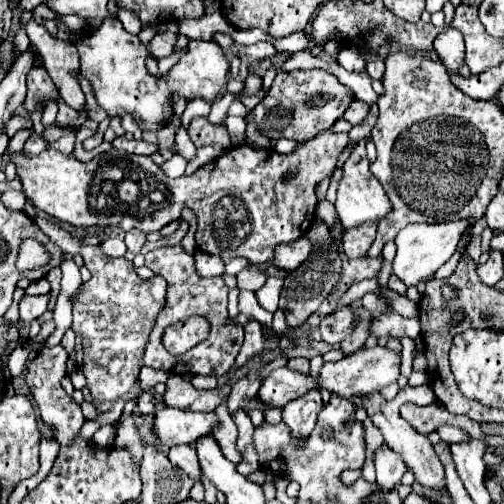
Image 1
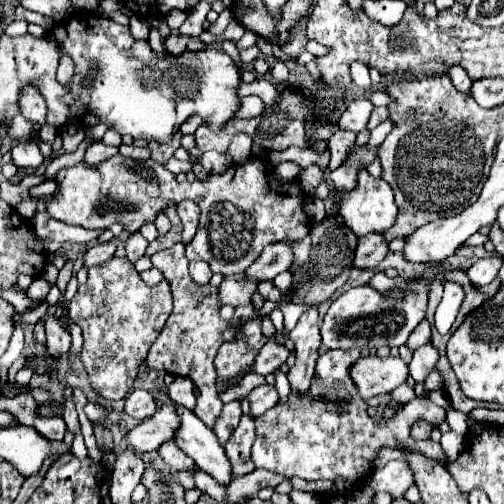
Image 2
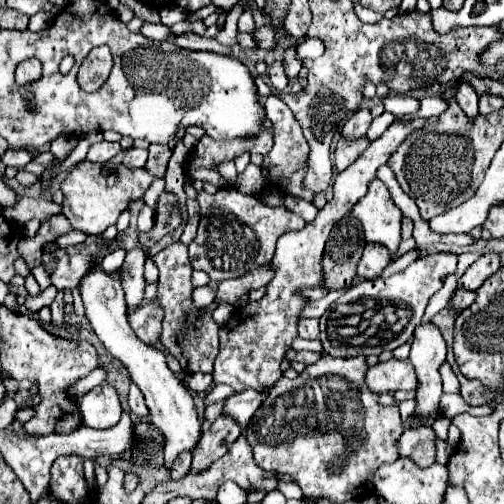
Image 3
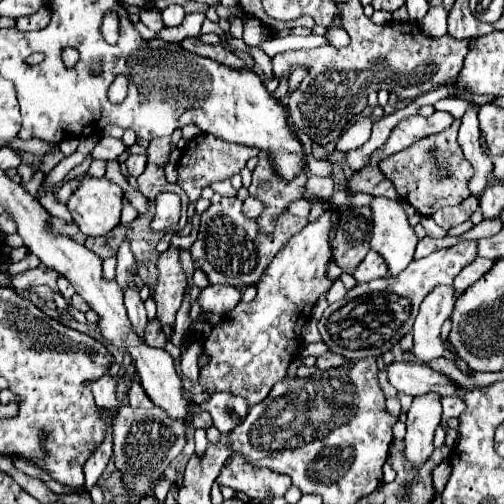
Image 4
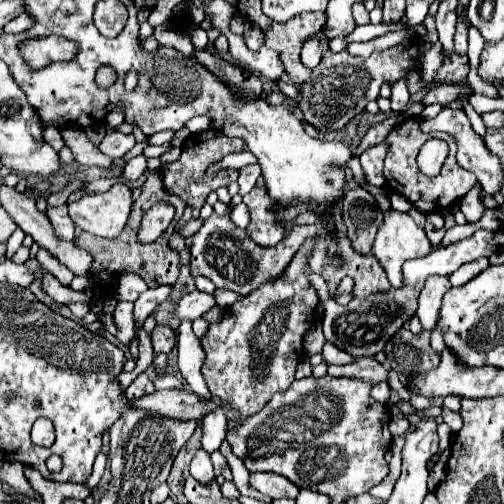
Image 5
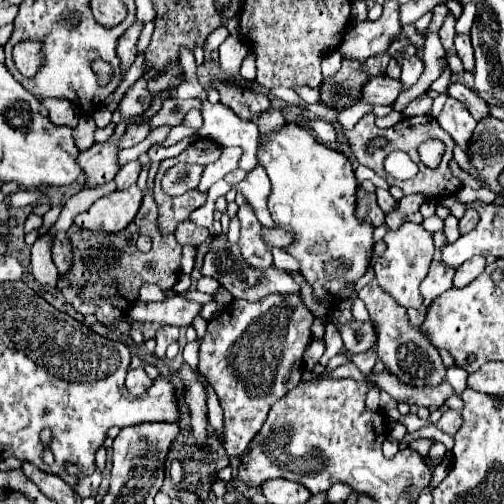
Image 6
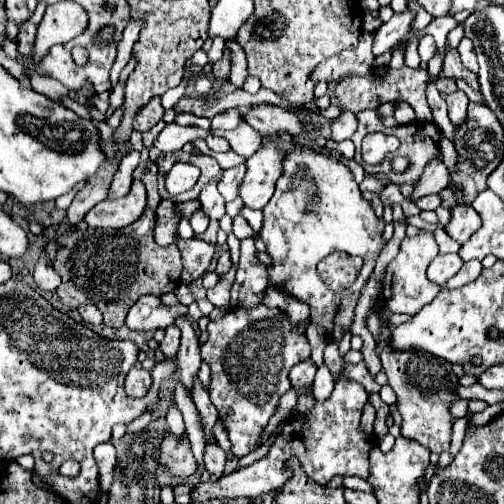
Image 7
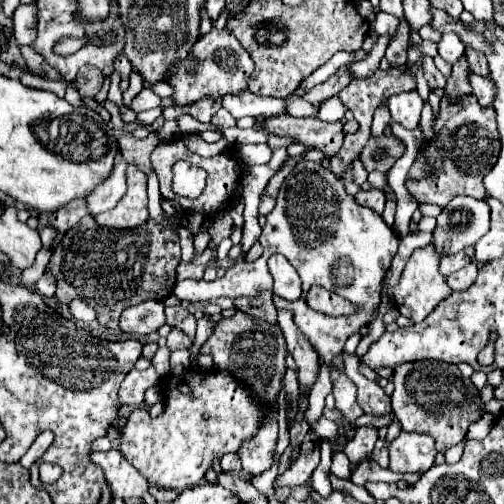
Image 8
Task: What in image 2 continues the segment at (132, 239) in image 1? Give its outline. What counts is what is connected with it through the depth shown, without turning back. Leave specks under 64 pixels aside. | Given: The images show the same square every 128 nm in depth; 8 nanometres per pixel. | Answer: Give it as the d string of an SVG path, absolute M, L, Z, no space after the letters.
M140 232L132 234L132 236L128 238L128 242L126 242L126 258L128 258L130 262L136 262L138 258L144 256L146 246L148 246L148 242L146 242L146 238L144 238Z

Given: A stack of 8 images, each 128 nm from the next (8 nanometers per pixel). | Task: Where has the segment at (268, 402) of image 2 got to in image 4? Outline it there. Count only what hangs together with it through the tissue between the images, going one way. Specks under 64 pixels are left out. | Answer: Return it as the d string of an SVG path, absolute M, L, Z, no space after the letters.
M228 392L212 394L208 402L204 404L190 404L190 414L198 414L202 410L208 410L214 418L214 426L220 432L232 432L236 424L242 424L244 416L248 414L248 402L242 396L232 396Z

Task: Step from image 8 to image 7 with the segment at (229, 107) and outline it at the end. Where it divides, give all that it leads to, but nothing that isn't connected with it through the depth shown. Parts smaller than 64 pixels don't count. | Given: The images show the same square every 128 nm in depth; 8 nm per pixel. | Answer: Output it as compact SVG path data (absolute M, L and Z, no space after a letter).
M226 40L226 48L230 50L230 82L236 88L240 88L246 78L246 66L248 66L244 50L240 50L236 40Z

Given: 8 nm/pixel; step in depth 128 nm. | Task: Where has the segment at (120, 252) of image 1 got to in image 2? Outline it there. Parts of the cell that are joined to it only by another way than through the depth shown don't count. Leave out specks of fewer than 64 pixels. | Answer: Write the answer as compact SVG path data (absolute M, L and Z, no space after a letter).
M104 242L104 244L94 244L88 252L86 252L86 258L84 258L84 266L90 268L94 264L102 264L106 260L110 260L116 252L116 244L114 242Z

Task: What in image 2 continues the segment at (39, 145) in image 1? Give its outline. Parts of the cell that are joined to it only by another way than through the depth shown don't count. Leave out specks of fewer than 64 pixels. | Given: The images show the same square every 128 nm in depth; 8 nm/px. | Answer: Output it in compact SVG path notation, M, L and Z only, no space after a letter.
M30 140L30 142L18 142L14 148L12 148L12 160L18 168L38 168L44 158L42 158L42 152L36 144L36 140Z

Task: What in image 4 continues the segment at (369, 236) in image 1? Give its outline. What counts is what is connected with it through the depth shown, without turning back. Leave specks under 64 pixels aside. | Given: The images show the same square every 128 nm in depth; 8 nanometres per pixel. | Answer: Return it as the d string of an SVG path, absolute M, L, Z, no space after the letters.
M370 250L368 256L364 258L364 262L358 264L358 268L354 272L354 278L356 278L356 282L370 282L374 278L386 276L386 272L388 272L388 266L384 264L382 256L378 252Z

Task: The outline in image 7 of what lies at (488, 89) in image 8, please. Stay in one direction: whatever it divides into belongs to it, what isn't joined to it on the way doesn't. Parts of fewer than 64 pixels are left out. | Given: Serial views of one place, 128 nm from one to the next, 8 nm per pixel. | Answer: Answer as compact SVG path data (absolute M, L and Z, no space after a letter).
M452 48L446 50L446 58L444 58L444 64L442 64L442 70L440 70L438 78L460 78L460 80L466 80L466 84L470 88L480 92L478 76L474 72L470 72L468 68L464 68L464 64L460 62L460 54Z

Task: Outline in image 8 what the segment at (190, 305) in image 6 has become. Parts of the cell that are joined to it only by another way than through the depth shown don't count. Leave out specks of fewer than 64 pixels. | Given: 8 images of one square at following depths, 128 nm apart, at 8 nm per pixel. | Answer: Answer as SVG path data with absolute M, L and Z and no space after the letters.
M144 300L144 304L126 308L120 316L120 328L126 334L150 334L166 324L164 304L160 300Z

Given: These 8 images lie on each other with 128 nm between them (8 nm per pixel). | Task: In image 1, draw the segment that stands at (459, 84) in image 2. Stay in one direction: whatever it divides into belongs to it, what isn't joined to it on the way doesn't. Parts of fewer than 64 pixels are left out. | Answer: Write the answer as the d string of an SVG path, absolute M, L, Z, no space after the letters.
M448 28L440 36L436 36L434 50L444 60L444 66L450 72L470 76L468 66L464 64L464 36L460 36L456 28Z

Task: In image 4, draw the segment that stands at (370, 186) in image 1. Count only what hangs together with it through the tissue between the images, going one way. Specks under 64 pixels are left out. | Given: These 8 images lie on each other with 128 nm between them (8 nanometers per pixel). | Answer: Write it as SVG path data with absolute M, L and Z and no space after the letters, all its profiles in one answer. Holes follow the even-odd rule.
M446 98L446 100L440 100L434 104L436 110L442 110L442 112L448 112L452 114L454 118L462 118L466 108L470 108L470 102L466 100L458 100L458 98ZM376 196L370 202L372 210L372 238L370 246L386 262L392 276L400 274L410 262L416 250L418 238L408 224L406 214L398 200Z

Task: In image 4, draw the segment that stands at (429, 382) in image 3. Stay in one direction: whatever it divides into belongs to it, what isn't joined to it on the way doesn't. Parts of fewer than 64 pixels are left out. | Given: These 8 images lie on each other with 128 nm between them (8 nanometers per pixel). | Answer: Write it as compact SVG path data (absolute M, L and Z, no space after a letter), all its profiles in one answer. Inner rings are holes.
M438 286L426 296L426 300L420 306L420 314L412 330L414 336L412 354L422 364L430 364L432 360L448 355L453 355L454 361L454 354L444 348L444 340L440 336L440 328L454 308L452 292L454 292L452 286ZM424 394L416 396L410 410L408 410L408 420L406 420L406 460L414 466L420 468L426 458L434 452L432 438L434 430L438 428L442 420L442 404L440 396L436 394Z

